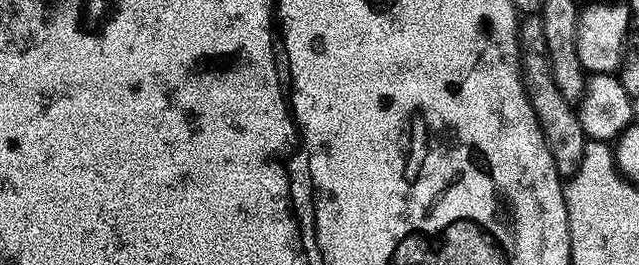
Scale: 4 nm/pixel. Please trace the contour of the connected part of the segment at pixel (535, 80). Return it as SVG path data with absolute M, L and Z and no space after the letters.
M527 17L521 23L520 33L524 51L524 77L526 90L530 93L530 103L540 120L540 128L552 152L556 172L564 180L572 179L576 176L576 172L580 172L580 164L584 164L584 148L588 141L582 121L578 118L575 103L564 100L564 92L560 92L560 87L556 84L541 17Z

